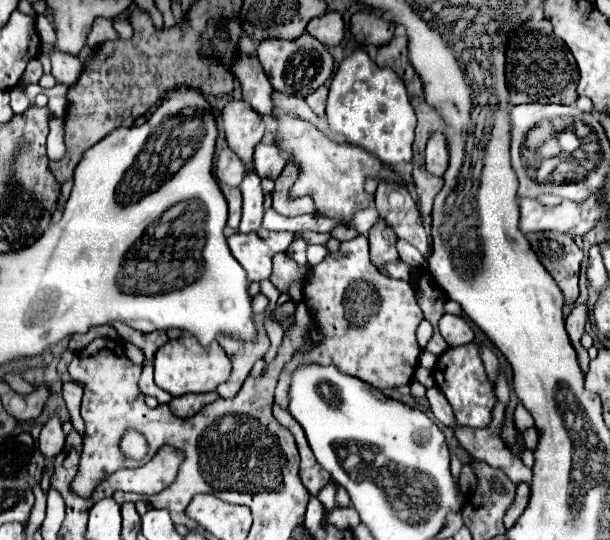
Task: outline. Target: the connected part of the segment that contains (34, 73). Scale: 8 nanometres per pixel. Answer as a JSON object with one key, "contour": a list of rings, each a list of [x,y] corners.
{"contour":[[[34,58],[34,60],[30,60],[30,64],[28,64],[24,76],[20,78],[18,86],[26,86],[26,84],[30,84],[30,82],[38,82],[40,76],[42,76],[42,64],[40,64],[38,58]]]}

